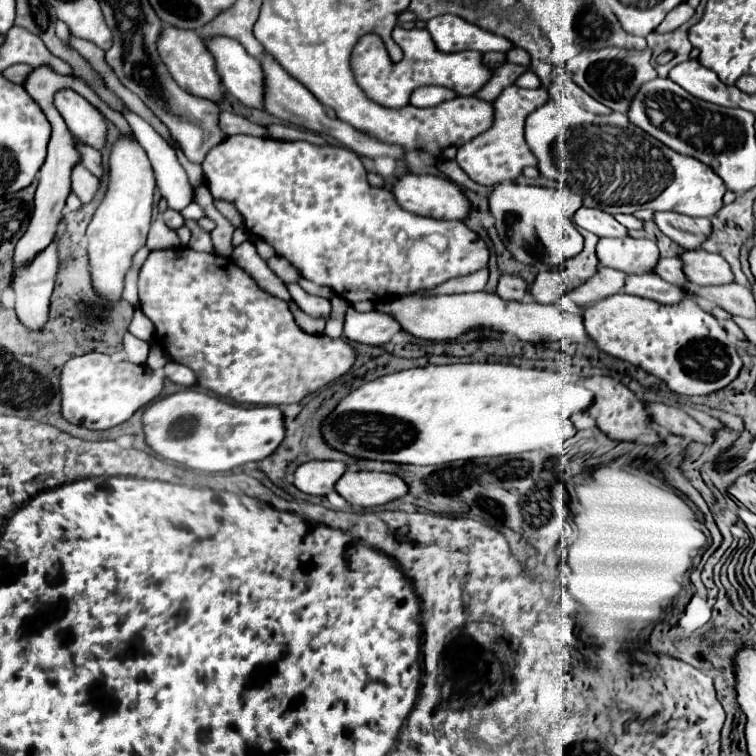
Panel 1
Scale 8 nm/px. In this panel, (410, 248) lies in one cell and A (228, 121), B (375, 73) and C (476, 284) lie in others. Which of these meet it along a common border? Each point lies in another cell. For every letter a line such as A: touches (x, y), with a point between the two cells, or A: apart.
A: touches (244, 134)
B: apart
C: touches (455, 277)

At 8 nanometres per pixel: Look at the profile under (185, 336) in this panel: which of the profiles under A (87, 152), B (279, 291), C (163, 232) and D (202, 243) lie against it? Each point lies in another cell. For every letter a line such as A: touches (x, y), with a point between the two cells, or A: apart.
A: apart
B: touches (257, 283)
C: touches (165, 248)
D: touches (198, 250)

